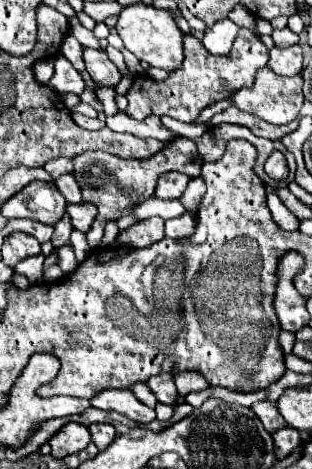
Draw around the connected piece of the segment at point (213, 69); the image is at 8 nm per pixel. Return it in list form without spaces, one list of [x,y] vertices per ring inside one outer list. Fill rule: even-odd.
[[[241,28],[237,36],[249,38],[249,40],[235,40],[237,44],[231,48],[231,54],[227,56],[213,56],[205,50],[205,46],[197,38],[185,36],[185,42],[183,42],[185,60],[175,72],[169,74],[167,80],[159,82],[149,76],[137,76],[133,80],[131,88],[125,94],[129,100],[127,114],[137,120],[151,114],[167,114],[177,120],[195,120],[205,106],[227,98],[239,88],[251,86],[255,72],[267,64],[269,50],[259,40],[259,36],[253,34],[253,30],[249,28]]]

